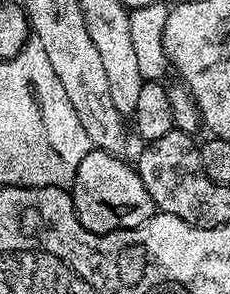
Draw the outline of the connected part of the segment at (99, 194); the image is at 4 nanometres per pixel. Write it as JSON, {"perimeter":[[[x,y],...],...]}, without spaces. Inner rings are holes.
{"perimeter":[[[92,149],[85,157],[81,157],[81,165],[77,165],[77,173],[74,175],[75,180],[69,189],[69,194],[81,225],[86,231],[92,231],[94,235],[103,236],[110,231],[122,231],[125,227],[136,227],[142,223],[149,223],[151,218],[157,214],[153,197],[149,197],[149,189],[145,189],[138,170],[122,162],[125,161],[120,156]]]}

